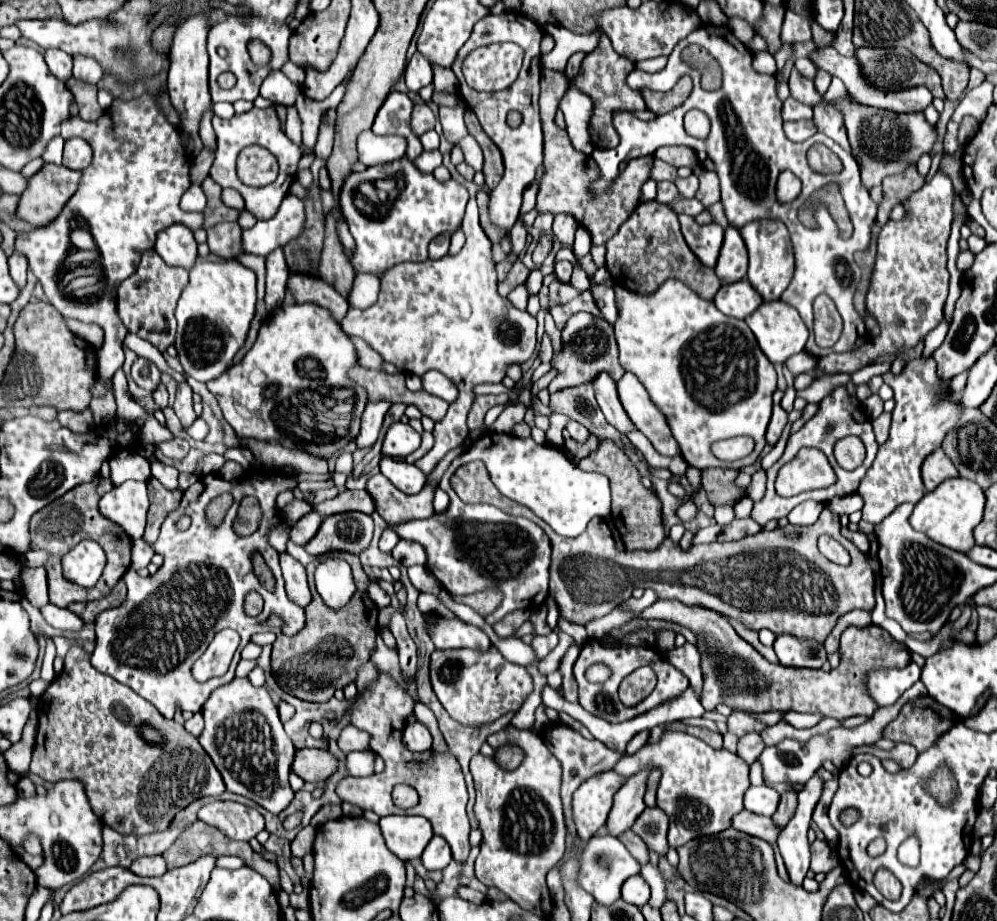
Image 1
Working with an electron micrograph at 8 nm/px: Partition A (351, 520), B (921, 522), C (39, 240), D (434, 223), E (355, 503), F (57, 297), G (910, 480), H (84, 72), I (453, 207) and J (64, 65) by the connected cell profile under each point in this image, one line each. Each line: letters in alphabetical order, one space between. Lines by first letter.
A
B
C F
D I
E
G
H
J

